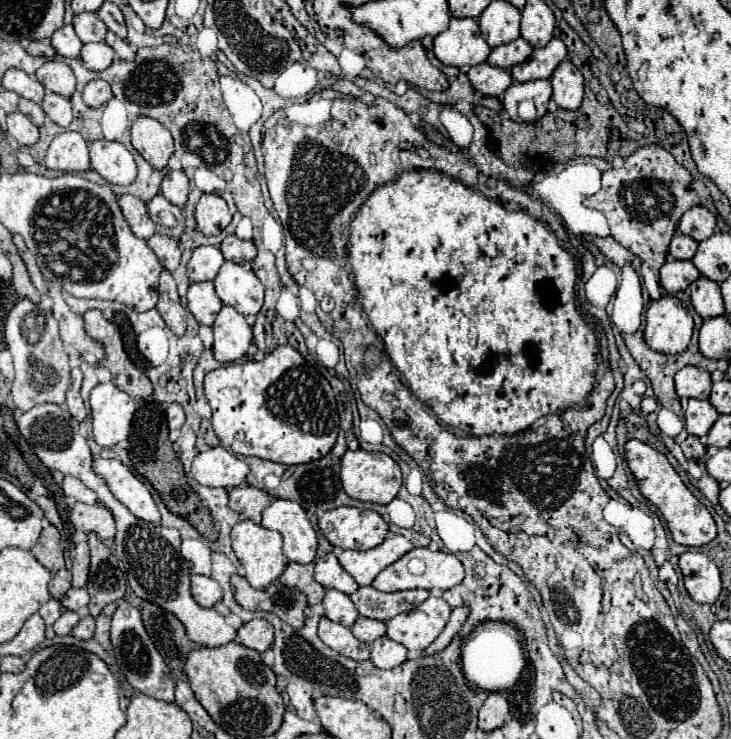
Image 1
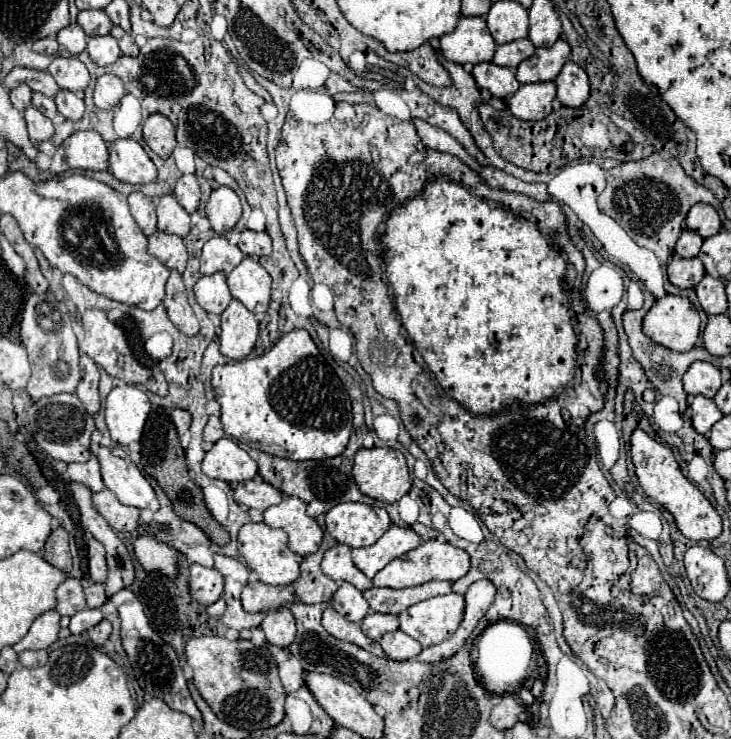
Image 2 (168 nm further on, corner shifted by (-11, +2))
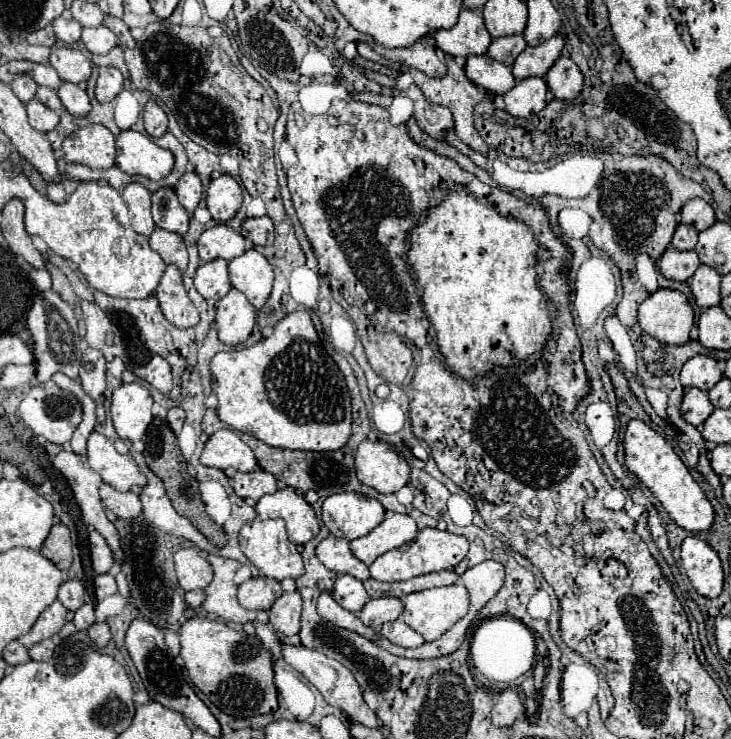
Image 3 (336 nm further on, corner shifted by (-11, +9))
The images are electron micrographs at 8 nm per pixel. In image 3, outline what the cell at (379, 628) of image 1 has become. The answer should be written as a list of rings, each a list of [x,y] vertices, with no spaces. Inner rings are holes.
[[[382,596],[382,598],[372,598],[370,602],[364,604],[364,608],[360,610],[358,618],[374,628],[376,632],[380,630],[380,626],[384,622],[392,622],[392,620],[398,620],[404,612],[404,602],[396,596]]]

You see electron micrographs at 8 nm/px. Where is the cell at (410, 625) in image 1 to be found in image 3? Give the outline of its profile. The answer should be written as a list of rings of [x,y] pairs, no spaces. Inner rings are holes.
[[[462,582],[450,584],[450,586],[440,586],[440,588],[428,588],[420,592],[412,592],[402,598],[404,600],[404,614],[402,620],[422,634],[426,642],[438,640],[446,630],[450,630],[466,612],[468,612],[468,590],[464,588]]]

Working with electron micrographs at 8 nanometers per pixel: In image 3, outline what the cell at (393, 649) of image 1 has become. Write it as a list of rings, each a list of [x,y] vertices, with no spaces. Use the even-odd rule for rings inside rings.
[[[394,620],[394,622],[386,622],[382,626],[382,636],[386,636],[392,644],[398,644],[402,648],[418,648],[420,644],[424,644],[424,638],[414,632],[410,626],[406,626],[402,620]]]

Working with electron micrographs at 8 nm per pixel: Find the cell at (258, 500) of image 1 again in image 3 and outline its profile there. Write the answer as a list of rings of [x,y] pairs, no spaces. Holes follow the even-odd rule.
[[[266,470],[254,472],[236,472],[234,476],[234,492],[240,498],[262,498],[264,494],[274,494],[278,490],[278,480]]]

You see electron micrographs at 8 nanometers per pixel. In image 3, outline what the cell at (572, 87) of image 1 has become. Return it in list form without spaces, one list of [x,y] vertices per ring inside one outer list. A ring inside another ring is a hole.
[[[562,54],[554,66],[546,74],[546,84],[548,90],[554,94],[558,100],[574,100],[584,84],[580,68],[574,64],[574,60],[566,54]]]

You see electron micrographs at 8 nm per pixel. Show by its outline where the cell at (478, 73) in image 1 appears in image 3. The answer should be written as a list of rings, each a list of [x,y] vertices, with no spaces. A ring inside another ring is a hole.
[[[486,54],[468,56],[464,70],[466,70],[466,76],[474,84],[486,88],[492,94],[506,94],[516,84],[516,78],[512,76],[510,68],[506,64],[500,64],[500,62],[492,60]]]

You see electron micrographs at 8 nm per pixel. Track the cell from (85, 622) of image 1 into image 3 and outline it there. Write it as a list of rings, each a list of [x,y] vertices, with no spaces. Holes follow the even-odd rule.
[[[106,622],[90,626],[90,628],[88,628],[88,636],[90,636],[90,640],[92,640],[98,648],[104,648],[104,646],[108,644],[108,640],[112,638],[112,636],[110,636],[110,628],[108,628]]]

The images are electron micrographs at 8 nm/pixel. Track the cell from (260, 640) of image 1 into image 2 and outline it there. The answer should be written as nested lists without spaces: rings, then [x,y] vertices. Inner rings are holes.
[[[288,609],[266,613],[260,629],[266,633],[266,641],[274,647],[286,649],[296,635],[296,623]]]

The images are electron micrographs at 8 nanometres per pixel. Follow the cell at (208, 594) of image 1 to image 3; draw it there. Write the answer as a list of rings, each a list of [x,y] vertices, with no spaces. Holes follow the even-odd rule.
[[[194,548],[174,552],[174,570],[182,590],[200,590],[212,582],[212,566]]]

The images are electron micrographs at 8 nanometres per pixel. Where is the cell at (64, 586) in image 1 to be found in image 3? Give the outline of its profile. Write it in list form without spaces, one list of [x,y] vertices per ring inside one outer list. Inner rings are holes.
[[[66,580],[58,590],[58,600],[72,612],[84,604],[84,586],[80,580]]]

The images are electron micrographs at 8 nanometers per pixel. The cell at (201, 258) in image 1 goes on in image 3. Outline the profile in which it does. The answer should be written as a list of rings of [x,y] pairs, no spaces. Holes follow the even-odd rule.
[[[216,224],[212,228],[206,228],[202,236],[198,238],[198,252],[204,262],[224,258],[232,260],[246,252],[244,236],[232,230],[226,224]]]

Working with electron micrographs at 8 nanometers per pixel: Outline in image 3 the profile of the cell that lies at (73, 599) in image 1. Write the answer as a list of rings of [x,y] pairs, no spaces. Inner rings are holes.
[[[102,574],[102,576],[96,576],[94,578],[94,592],[96,592],[96,598],[98,600],[104,600],[106,596],[112,596],[116,594],[116,580],[112,574]]]

